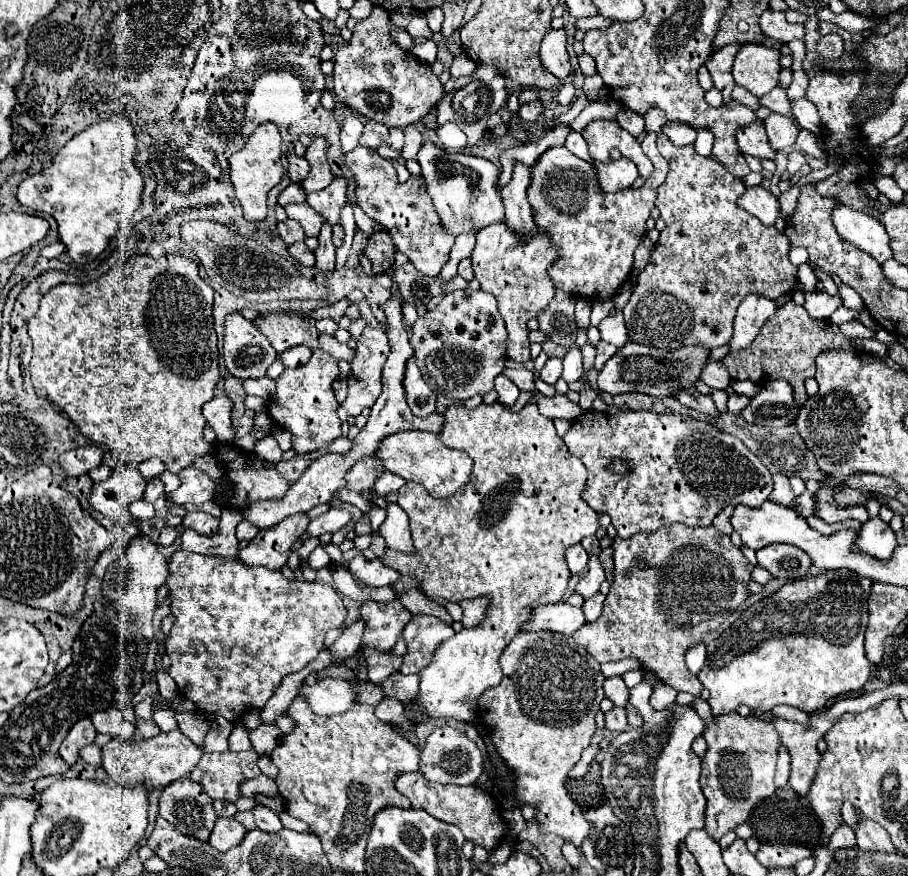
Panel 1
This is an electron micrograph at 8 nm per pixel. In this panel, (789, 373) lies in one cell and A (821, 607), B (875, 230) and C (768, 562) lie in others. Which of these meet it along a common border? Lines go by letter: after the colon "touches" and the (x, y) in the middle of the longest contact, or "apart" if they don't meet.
A: apart
B: apart
C: apart

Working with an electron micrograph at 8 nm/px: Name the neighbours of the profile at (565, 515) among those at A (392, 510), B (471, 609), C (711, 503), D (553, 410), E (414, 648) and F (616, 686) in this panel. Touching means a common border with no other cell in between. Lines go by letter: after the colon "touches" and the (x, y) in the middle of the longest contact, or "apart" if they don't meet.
A: touches (410, 533)
B: touches (484, 611)
C: touches (587, 475)
D: touches (537, 409)
E: touches (433, 653)
F: apart

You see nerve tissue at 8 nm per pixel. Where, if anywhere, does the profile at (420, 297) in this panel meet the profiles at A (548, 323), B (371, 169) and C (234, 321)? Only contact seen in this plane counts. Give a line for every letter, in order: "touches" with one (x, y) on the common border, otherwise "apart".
A: apart
B: touches (420, 271)
C: apart

